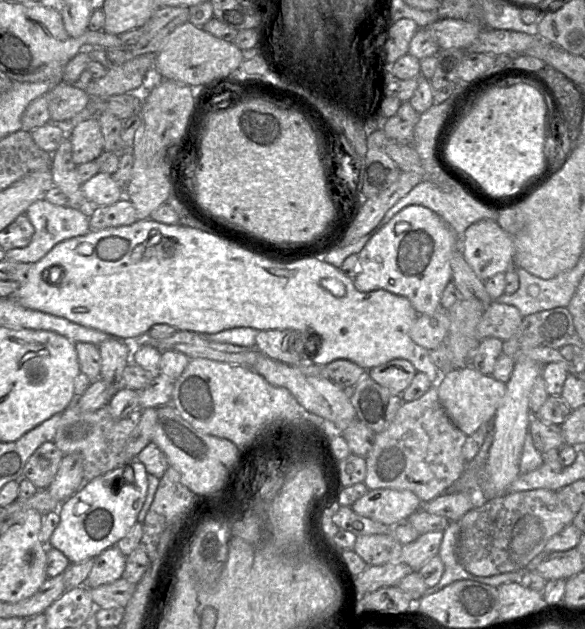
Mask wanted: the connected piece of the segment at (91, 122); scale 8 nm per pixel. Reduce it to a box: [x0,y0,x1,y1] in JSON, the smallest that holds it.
[69,117,104,165]

